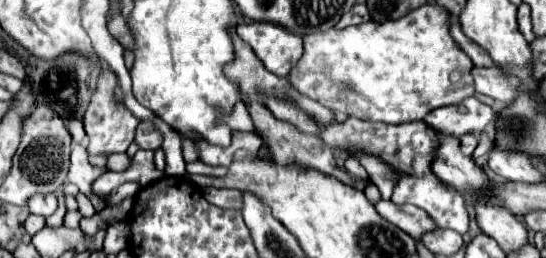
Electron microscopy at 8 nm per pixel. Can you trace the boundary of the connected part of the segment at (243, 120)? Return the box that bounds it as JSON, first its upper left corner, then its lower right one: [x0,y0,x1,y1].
[229,100,253,132]

